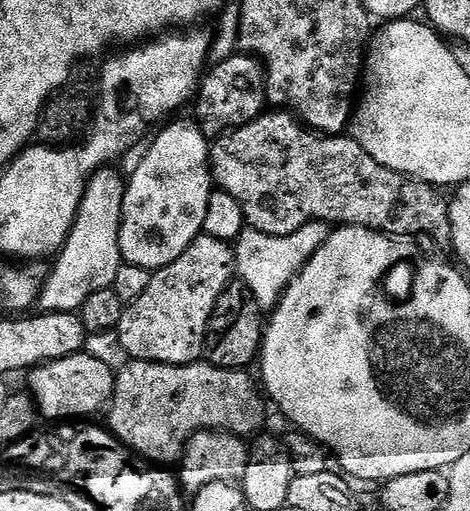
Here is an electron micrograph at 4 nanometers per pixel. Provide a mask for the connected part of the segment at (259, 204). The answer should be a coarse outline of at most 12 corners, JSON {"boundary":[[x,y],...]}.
{"boundary":[[269,110],[212,141],[263,234],[453,242],[450,201],[352,135]]}

